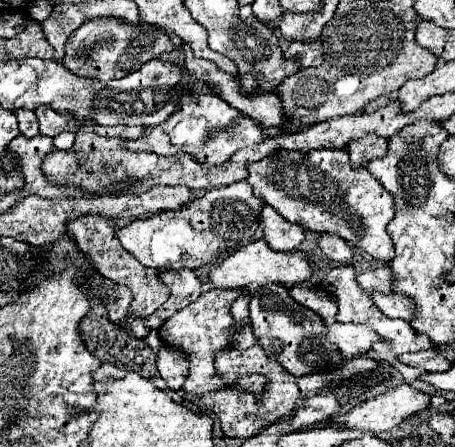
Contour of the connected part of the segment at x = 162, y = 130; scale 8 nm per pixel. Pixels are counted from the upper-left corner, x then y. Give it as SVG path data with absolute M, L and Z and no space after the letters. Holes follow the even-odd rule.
M184 94L182 106L178 106L166 122L146 128L144 136L138 140L124 140L124 146L130 152L154 152L160 156L186 152L202 164L220 166L242 146L258 144L262 140L262 128L252 118L242 116L242 112L232 106L226 106L226 102L216 94ZM234 120L238 120L238 124L234 124ZM210 132L214 132L214 136L208 138Z

